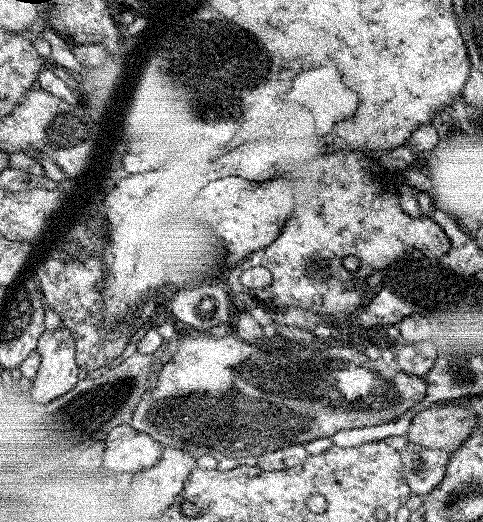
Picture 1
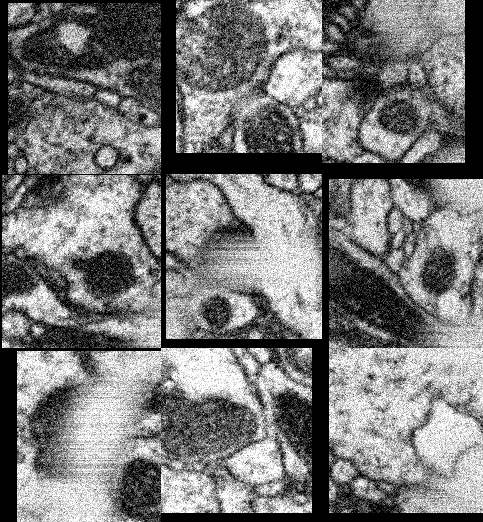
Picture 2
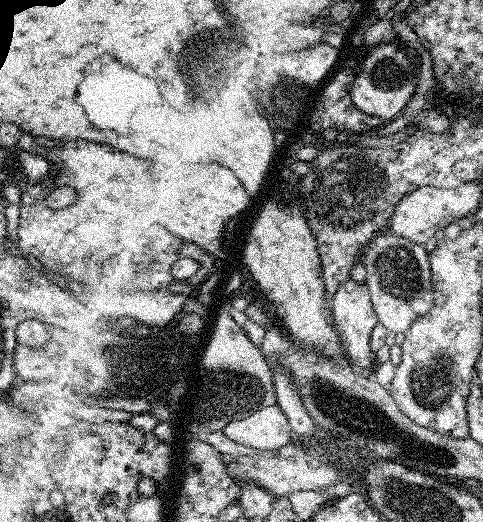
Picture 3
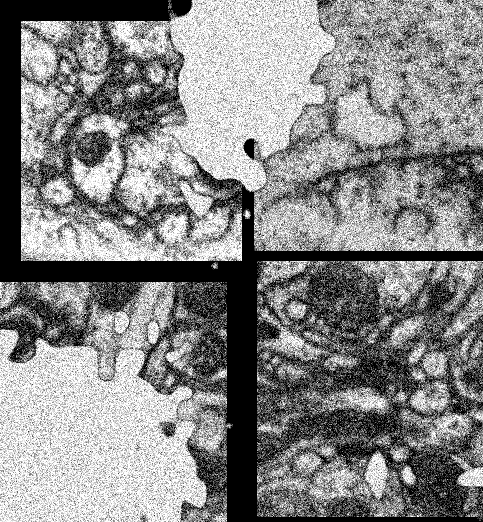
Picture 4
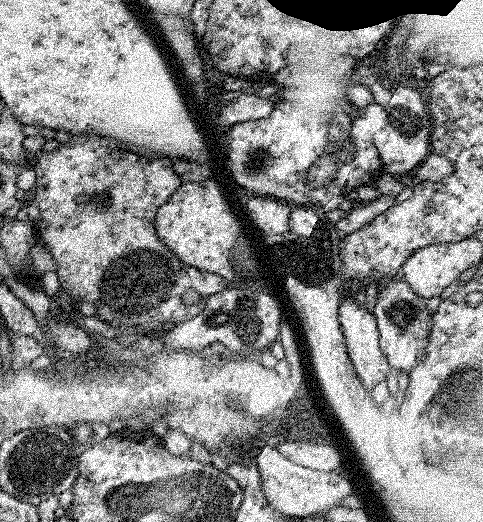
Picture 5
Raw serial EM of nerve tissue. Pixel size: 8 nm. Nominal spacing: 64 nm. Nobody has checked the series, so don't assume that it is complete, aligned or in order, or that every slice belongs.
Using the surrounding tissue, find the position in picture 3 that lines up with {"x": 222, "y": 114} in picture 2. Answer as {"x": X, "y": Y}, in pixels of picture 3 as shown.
{"x": 353, "y": 259}

